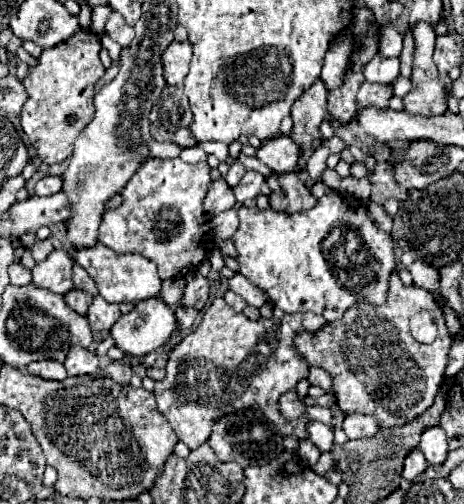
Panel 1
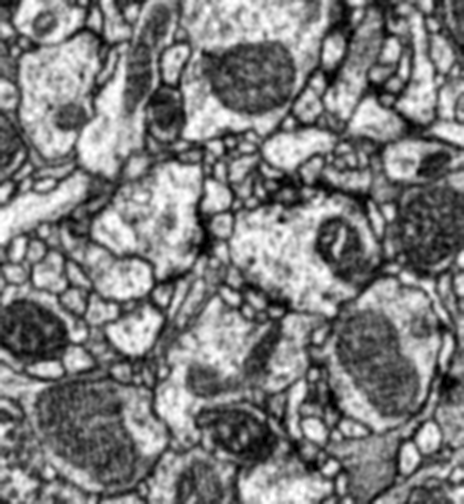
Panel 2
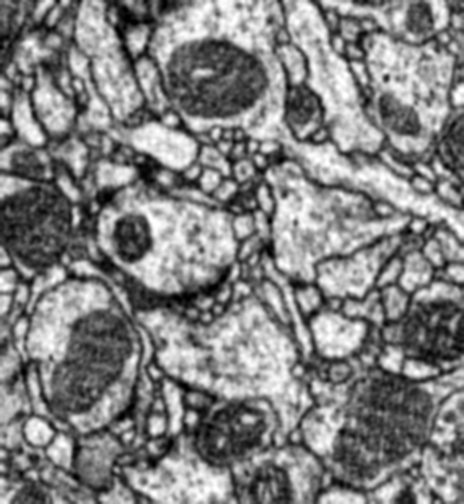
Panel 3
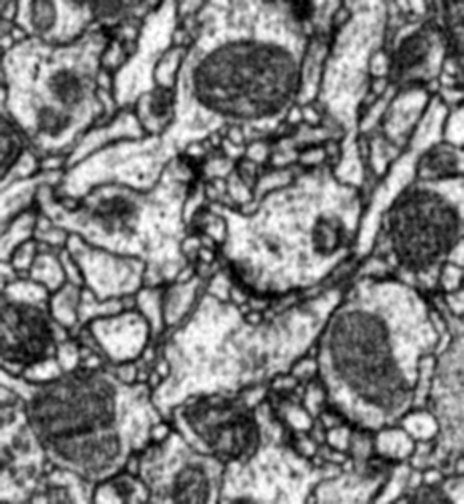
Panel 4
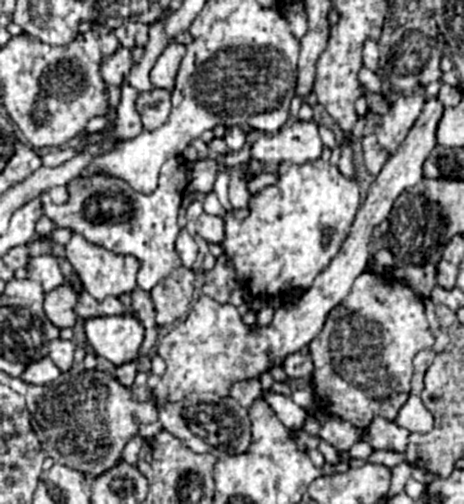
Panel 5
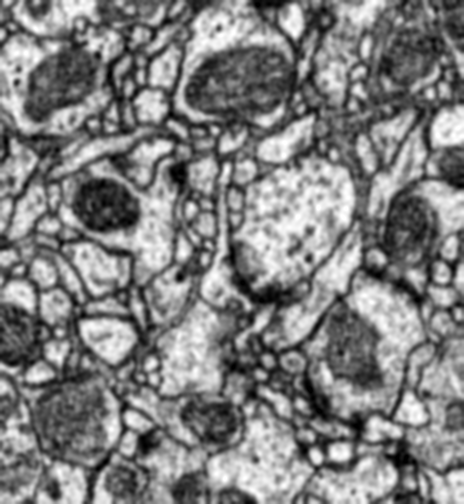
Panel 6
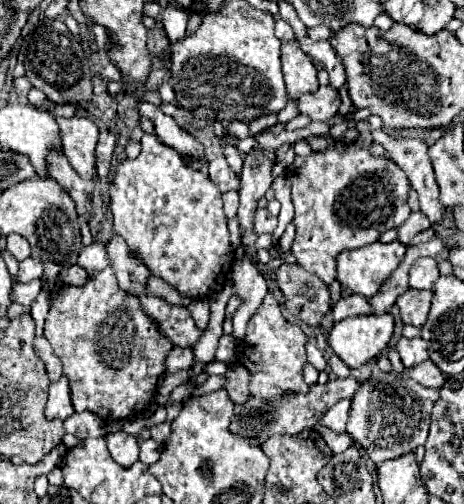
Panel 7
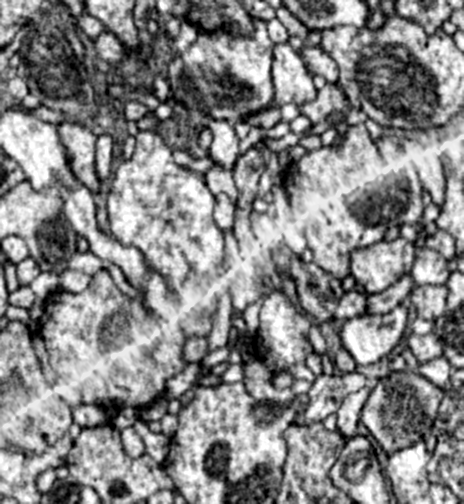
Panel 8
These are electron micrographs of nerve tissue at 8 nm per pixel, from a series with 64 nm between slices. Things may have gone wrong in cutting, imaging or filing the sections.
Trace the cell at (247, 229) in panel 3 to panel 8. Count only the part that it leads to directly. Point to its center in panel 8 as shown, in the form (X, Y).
(264, 226)

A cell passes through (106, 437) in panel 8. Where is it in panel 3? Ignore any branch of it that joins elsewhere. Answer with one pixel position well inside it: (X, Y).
(120, 499)

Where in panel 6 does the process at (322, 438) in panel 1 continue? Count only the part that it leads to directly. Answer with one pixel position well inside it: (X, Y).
(281, 404)

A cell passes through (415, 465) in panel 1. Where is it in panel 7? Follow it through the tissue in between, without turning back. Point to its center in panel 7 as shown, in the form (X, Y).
(85, 426)

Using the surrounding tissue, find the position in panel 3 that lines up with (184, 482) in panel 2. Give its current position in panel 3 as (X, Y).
(279, 482)

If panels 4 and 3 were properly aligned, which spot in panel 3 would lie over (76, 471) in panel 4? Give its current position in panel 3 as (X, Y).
(387, 471)

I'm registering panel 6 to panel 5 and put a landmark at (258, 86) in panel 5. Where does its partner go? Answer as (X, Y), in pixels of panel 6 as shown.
(258, 86)

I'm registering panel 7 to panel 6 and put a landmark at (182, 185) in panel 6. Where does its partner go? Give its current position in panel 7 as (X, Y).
(281, 185)

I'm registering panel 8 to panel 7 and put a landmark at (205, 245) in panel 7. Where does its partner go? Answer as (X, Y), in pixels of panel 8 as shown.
(198, 249)

